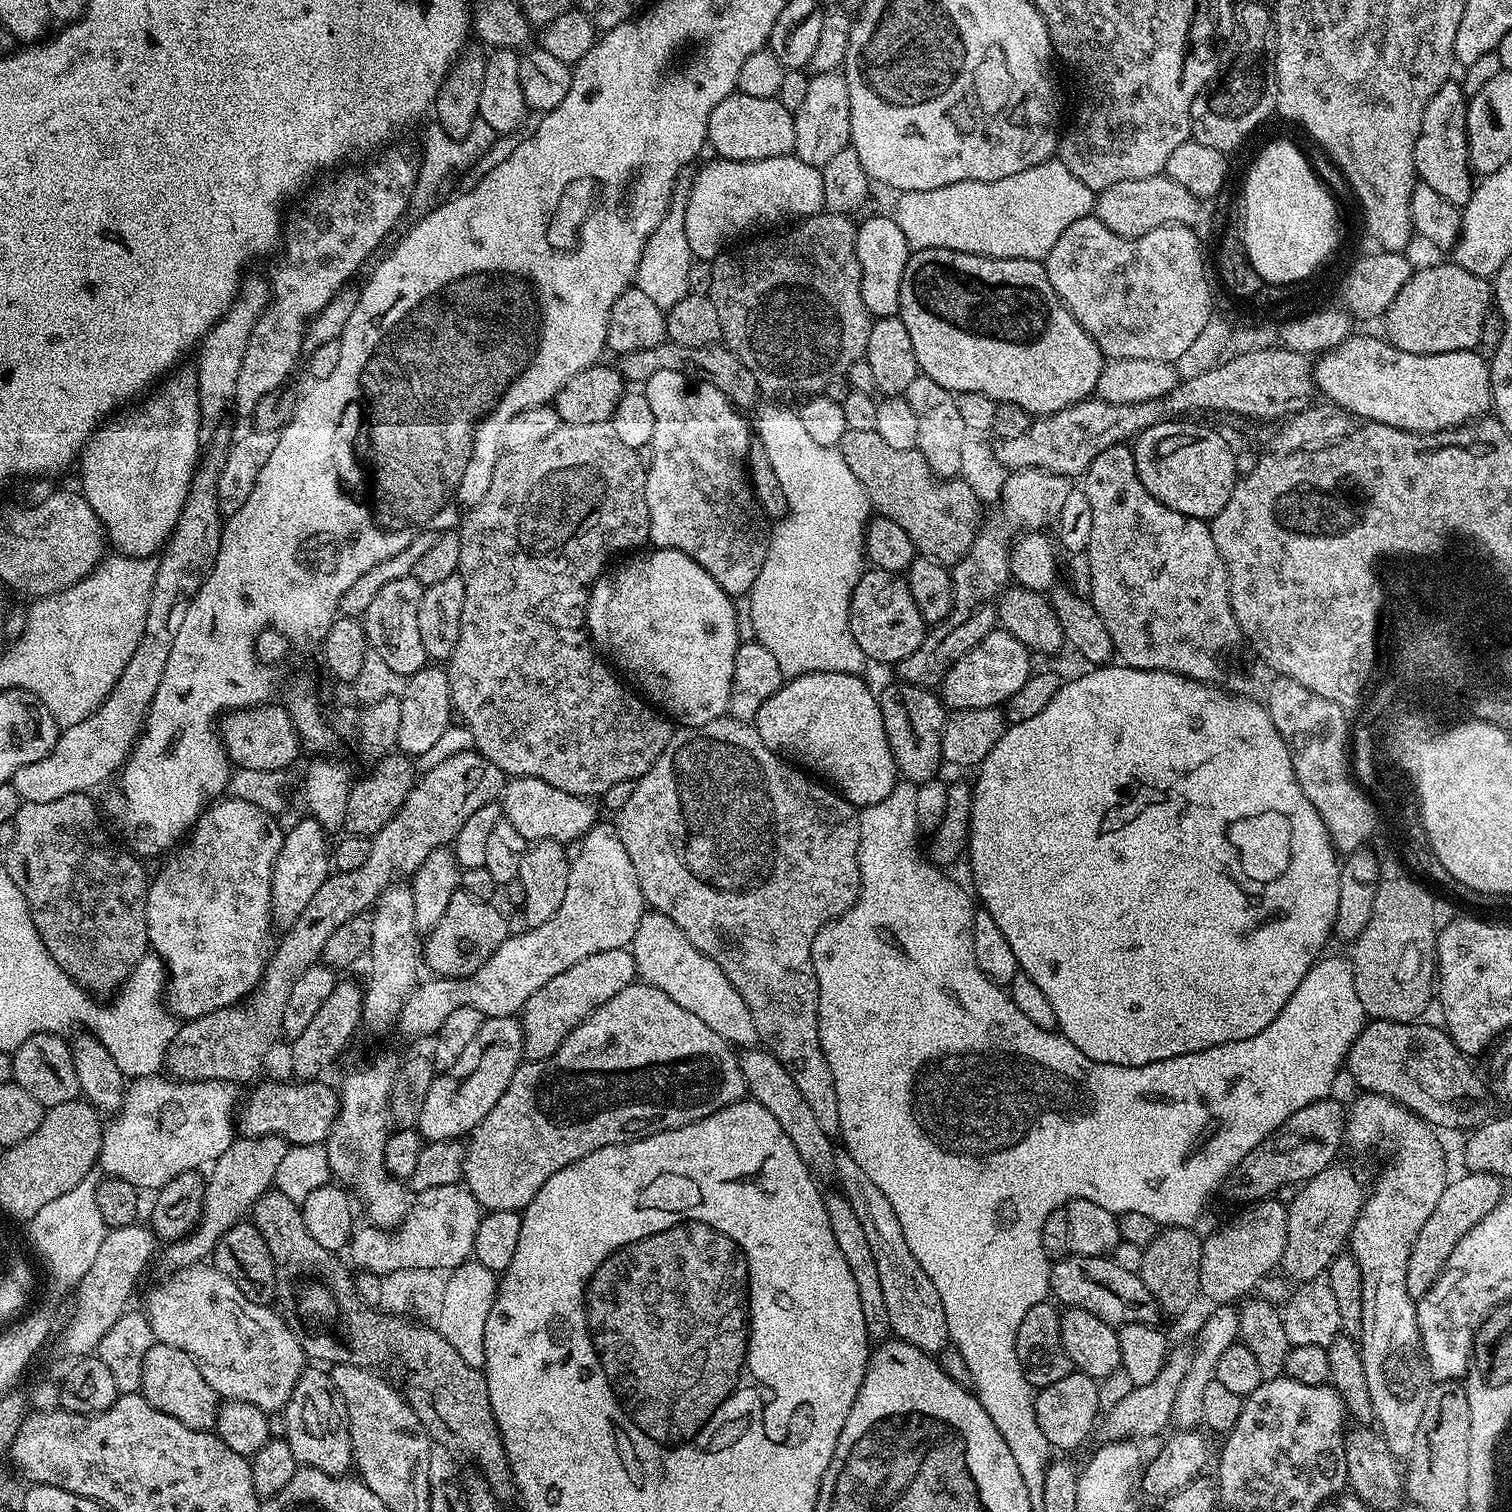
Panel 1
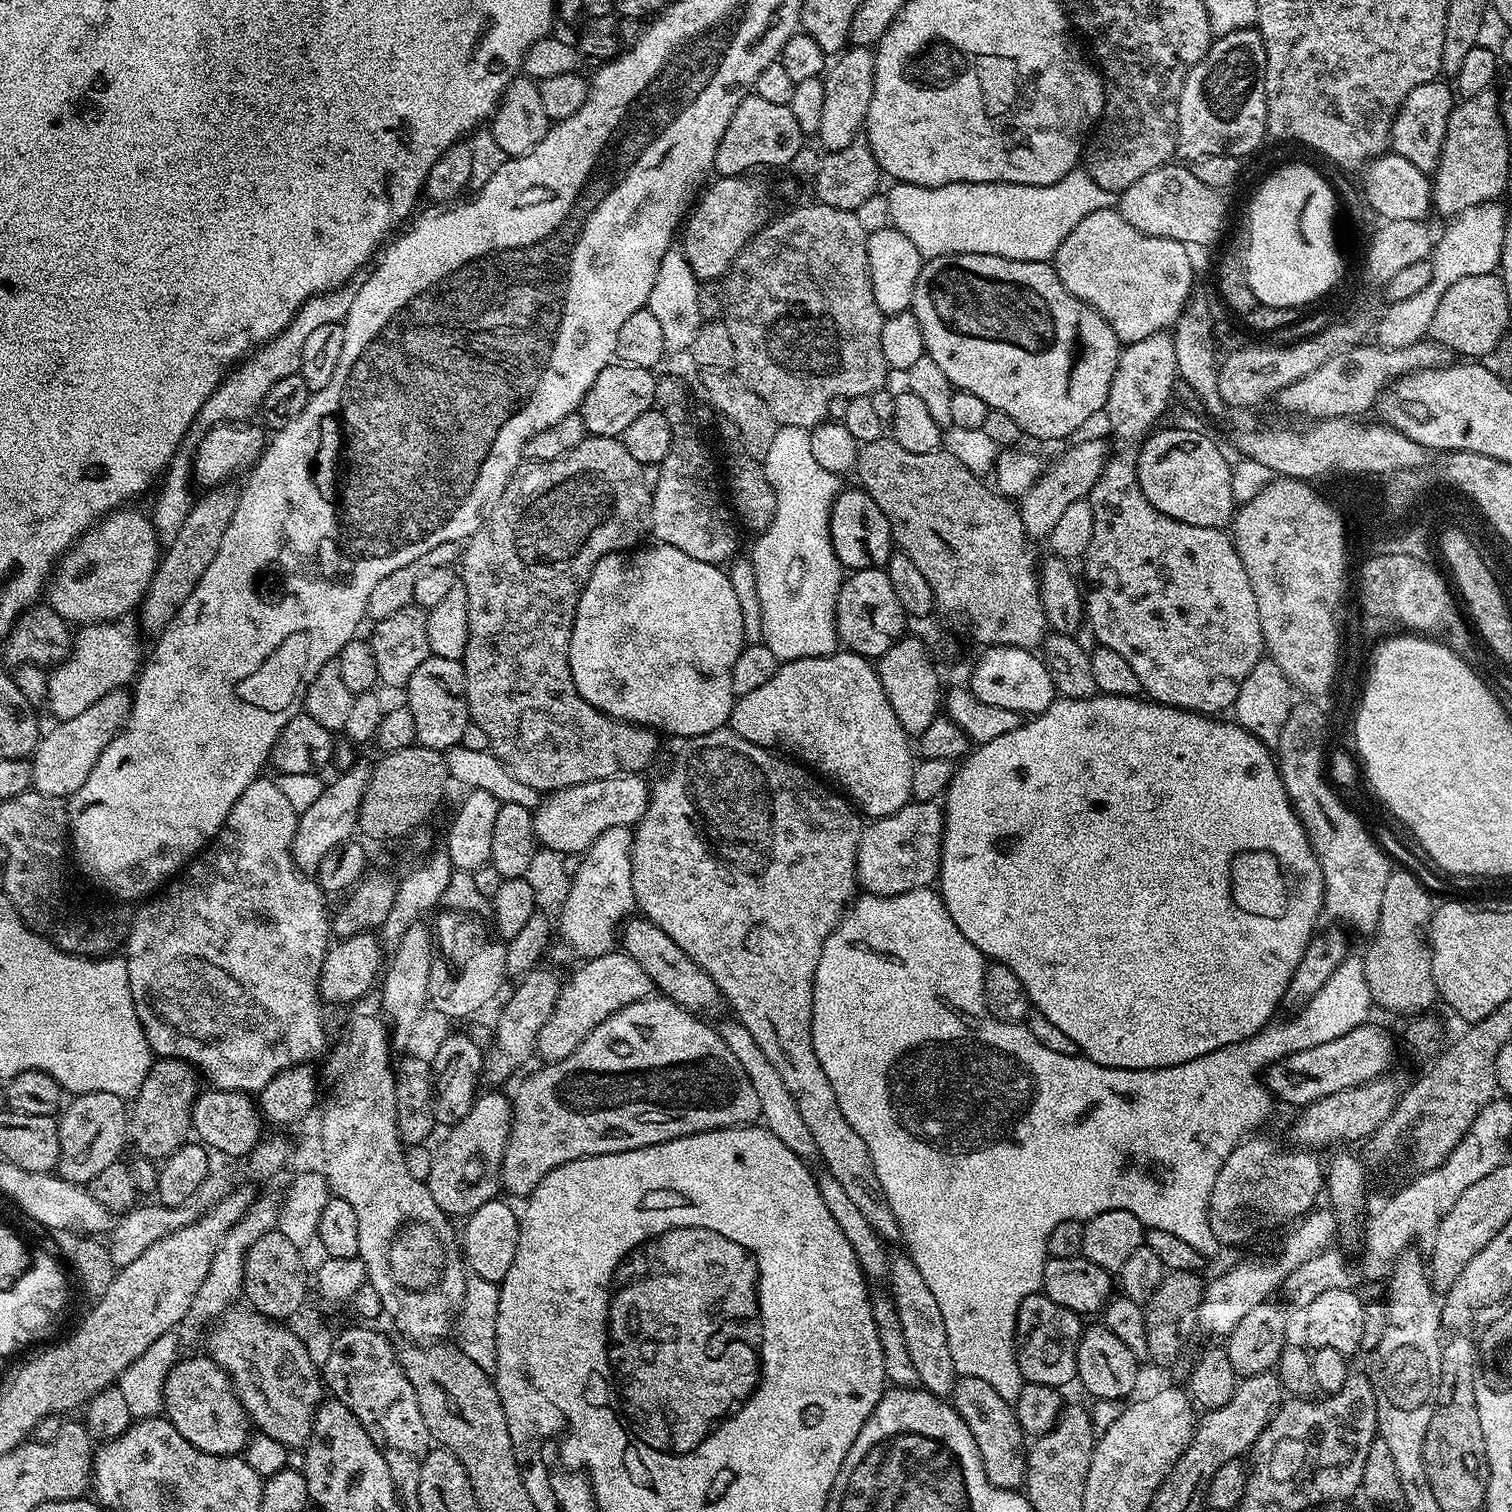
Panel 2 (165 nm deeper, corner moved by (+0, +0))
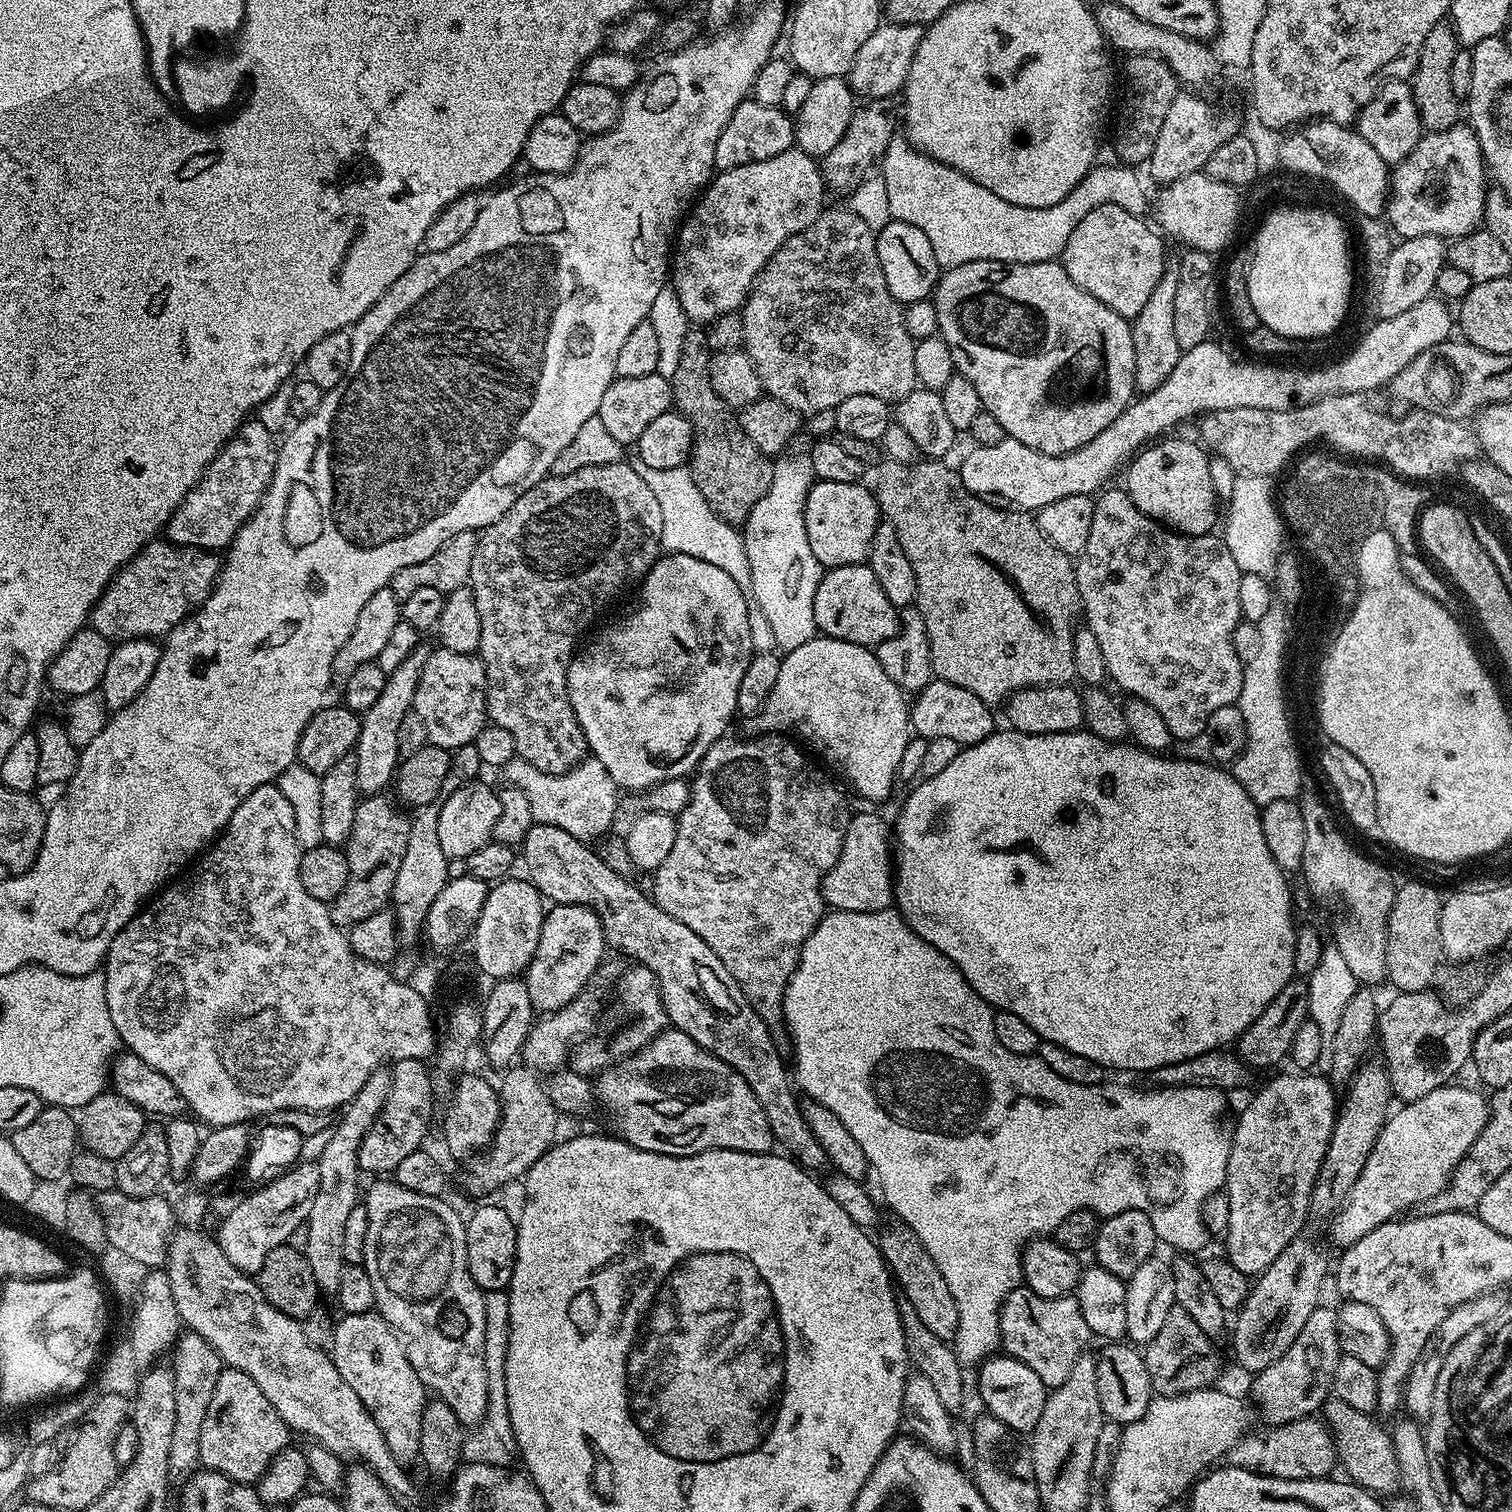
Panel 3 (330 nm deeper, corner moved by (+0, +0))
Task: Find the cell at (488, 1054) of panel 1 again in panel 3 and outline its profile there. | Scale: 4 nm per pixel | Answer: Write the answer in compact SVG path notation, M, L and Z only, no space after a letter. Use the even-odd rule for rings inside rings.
M558 904L544 913L541 937L533 960L526 971L530 1002L537 1013L557 1012L579 992L583 992L592 975L605 963L606 941L602 922L593 908L577 904Z

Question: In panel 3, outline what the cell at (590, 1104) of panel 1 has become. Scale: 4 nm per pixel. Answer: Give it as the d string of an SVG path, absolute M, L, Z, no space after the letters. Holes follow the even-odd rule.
M669 1027L659 1032L653 1040L640 1051L625 1055L599 1073L594 1080L594 1096L608 1112L616 1115L616 1128L620 1139L638 1150L667 1156L693 1156L706 1150L725 1148L750 1154L772 1152L774 1141L770 1122L754 1098L754 1090L722 1058L707 1052L694 1038L685 1032Z

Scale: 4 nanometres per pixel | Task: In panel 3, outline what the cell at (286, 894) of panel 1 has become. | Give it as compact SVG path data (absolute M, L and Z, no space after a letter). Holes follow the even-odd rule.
M427 643L417 644L416 649L398 666L398 670L387 673L386 686L382 686L382 695L360 716L360 733L354 749L354 755L358 758L358 782L357 789L364 796L375 796L383 793L384 788L393 783L397 767L402 759L398 750L398 726L402 718L412 711L414 702L414 690L418 690L418 678L422 678L422 666L426 666L430 648Z

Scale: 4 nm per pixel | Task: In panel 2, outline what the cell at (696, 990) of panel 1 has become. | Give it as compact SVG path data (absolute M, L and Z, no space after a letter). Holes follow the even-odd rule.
M729 1018L724 1025L719 1025L718 1031L720 1037L726 1042L726 1046L730 1046L734 1058L738 1058L742 1070L746 1070L746 1078L750 1078L750 1083L754 1085L754 1090L758 1093L760 1120L763 1127L770 1129L774 1138L780 1139L785 1146L790 1146L794 1154L802 1158L815 1157L817 1155L816 1143L806 1122L802 1122L802 1114L798 1114L798 1102L790 1098L790 1090L786 1090L786 1082L782 1082L778 1070L774 1070L770 1058L762 1054L762 1046L754 1042L754 1034L750 1034L750 1030L746 1030L746 1026L742 1026L735 1018Z

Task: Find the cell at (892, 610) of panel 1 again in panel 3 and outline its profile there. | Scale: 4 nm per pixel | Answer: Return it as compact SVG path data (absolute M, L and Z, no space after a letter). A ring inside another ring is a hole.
M865 562L830 568L821 575L818 594L814 594L814 622L825 636L838 638L842 642L854 642L863 648L875 649L877 644L895 634L898 627L898 610L892 605L890 598L886 598L878 578L874 578L874 570L870 570L870 566Z

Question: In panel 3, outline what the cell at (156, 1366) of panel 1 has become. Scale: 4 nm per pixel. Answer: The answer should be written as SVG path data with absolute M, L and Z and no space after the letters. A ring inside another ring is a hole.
M225 1366L214 1386L210 1410L202 1422L202 1438L198 1438L200 1464L207 1471L220 1472L238 1484L255 1485L277 1454L289 1447L290 1429L262 1394L258 1383L242 1370Z

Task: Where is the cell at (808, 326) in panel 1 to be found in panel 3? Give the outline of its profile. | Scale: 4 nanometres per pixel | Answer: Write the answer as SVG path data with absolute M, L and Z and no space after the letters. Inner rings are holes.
M825 207L820 217L810 226L806 226L806 230L786 238L786 242L782 242L782 246L778 246L778 250L772 255L770 262L766 262L766 266L758 274L751 294L744 301L742 315L744 318L743 351L747 352L754 362L761 389L771 399L790 406L795 412L811 414L830 410L838 407L842 402L846 402L846 398L854 398L854 394L874 394L874 398L898 402L902 398L906 398L906 394L910 394L918 386L914 374L916 341L913 340L904 325L904 308L894 298L894 294L890 294L890 286L886 286L886 274L882 274L882 266L878 262L876 232L865 224L858 214L847 207Z

